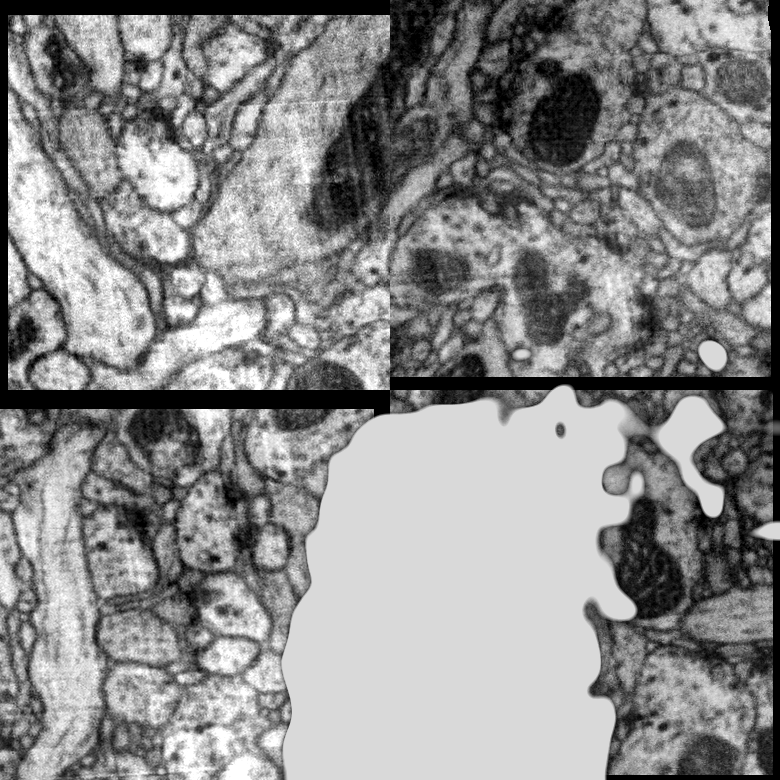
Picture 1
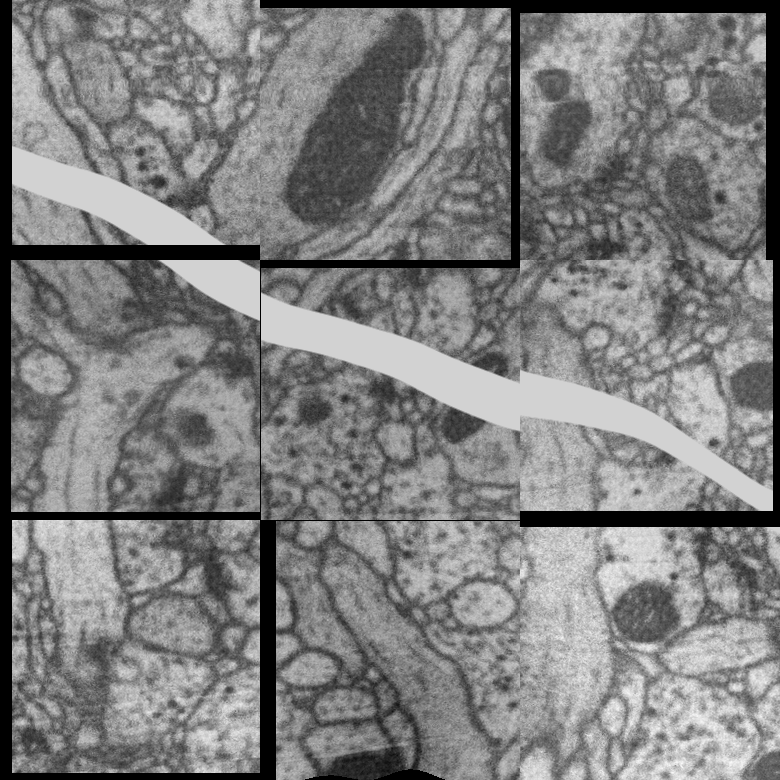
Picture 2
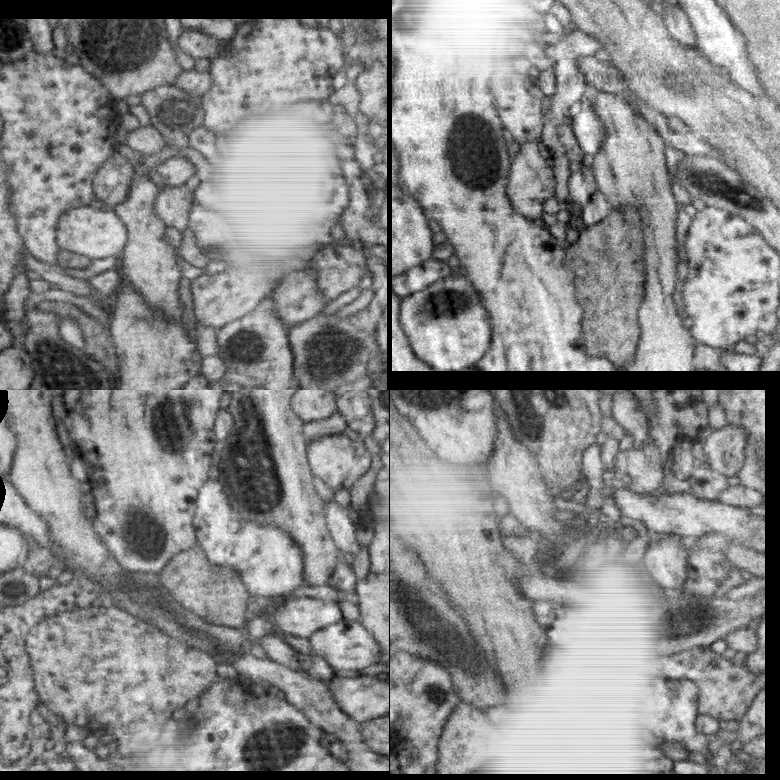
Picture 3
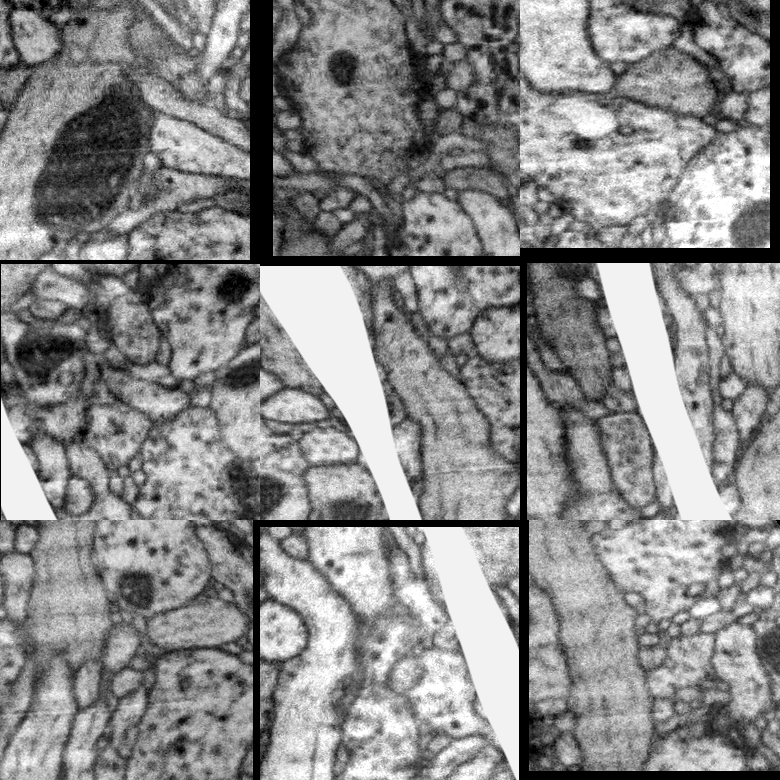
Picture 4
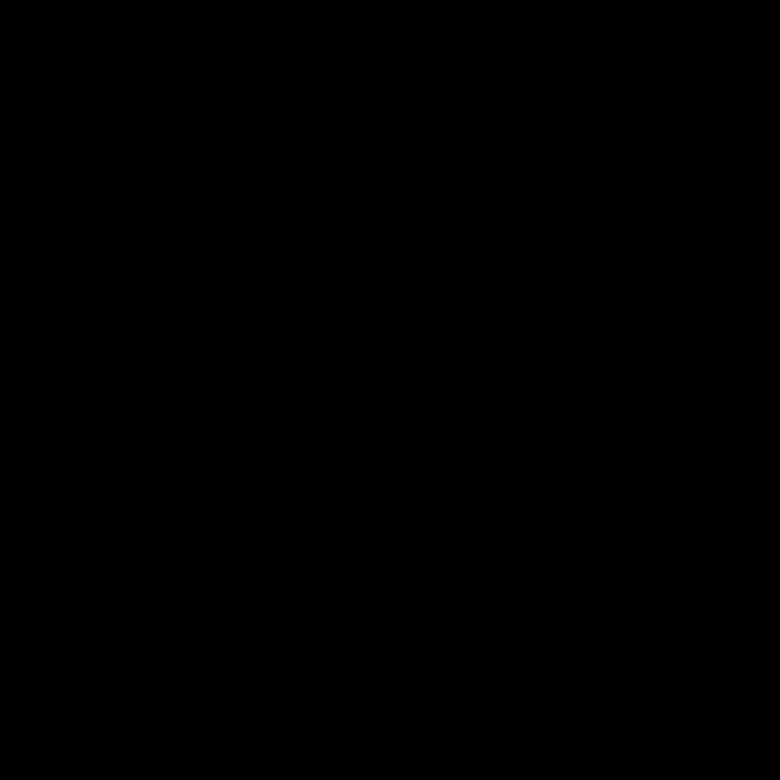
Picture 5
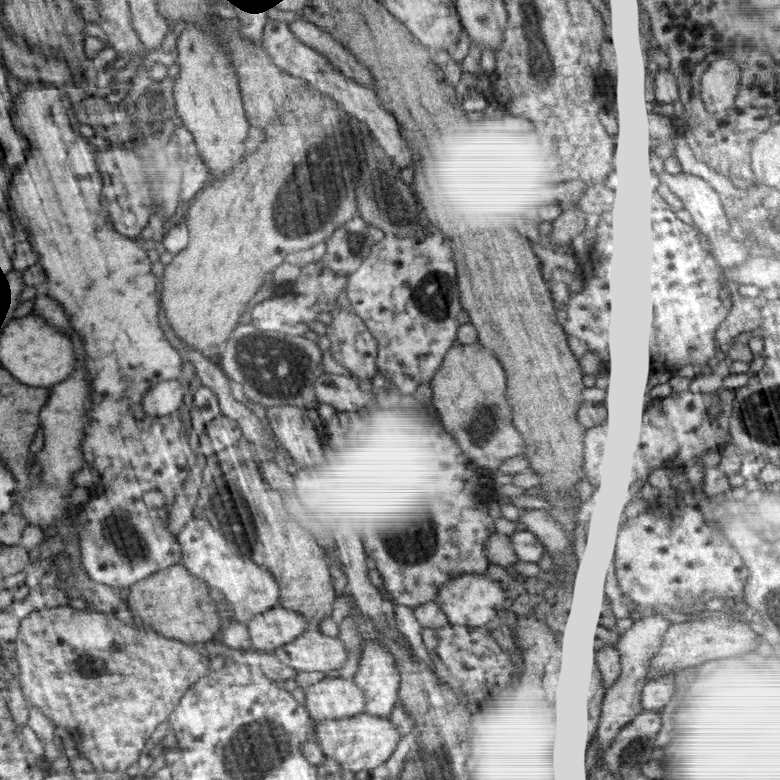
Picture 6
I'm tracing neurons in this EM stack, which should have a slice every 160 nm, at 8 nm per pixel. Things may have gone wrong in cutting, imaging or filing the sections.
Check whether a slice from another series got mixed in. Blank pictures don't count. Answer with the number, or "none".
none

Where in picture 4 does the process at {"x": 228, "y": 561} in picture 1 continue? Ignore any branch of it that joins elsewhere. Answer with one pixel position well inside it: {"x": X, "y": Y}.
{"x": 478, "y": 770}

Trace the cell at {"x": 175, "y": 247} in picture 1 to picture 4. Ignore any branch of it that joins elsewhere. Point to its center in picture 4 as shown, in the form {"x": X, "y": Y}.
{"x": 627, "y": 441}

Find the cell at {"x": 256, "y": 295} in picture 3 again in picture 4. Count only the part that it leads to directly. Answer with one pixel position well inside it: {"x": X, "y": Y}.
{"x": 202, "y": 626}

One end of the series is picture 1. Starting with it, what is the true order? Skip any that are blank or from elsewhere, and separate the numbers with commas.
1, 2, 4, 6, 3

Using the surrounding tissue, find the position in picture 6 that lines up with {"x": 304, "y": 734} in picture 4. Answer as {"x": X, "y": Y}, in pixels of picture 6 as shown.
{"x": 65, "y": 455}

